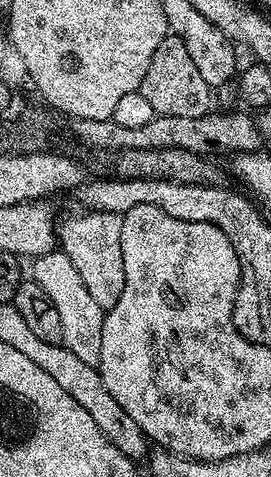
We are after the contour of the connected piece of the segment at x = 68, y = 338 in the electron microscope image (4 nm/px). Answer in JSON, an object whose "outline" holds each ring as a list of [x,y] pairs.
{"outline":[[[54,249],[45,255],[35,256],[31,260],[31,282],[42,285],[46,297],[54,301],[54,309],[58,309],[58,318],[62,320],[62,333],[64,334],[63,346],[69,347],[86,365],[99,368],[100,350],[102,349],[102,325],[106,314],[98,304],[90,298],[90,292],[86,290],[86,284],[82,277],[78,277],[78,269],[70,262],[70,257],[59,249]]]}

